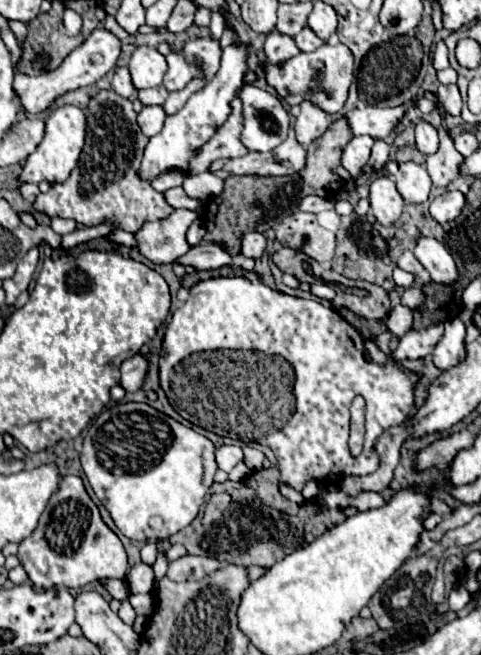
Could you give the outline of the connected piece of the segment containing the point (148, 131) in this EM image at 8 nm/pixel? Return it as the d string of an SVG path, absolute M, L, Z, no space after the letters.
M144 106L138 114L138 126L146 136L156 136L164 126L166 112L162 106Z

